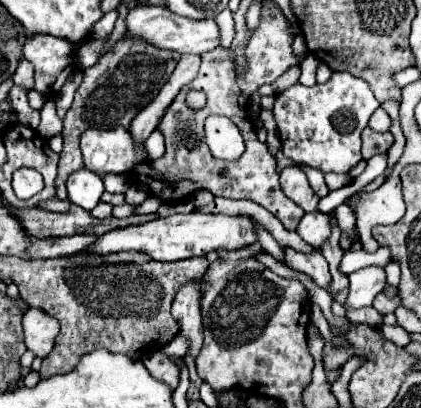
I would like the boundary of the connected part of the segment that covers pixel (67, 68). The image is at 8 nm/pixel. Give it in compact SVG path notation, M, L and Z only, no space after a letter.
M50 34L28 40L24 44L24 58L34 64L34 90L42 94L49 90L58 92L64 80L78 68L72 44L62 38L50 38Z

